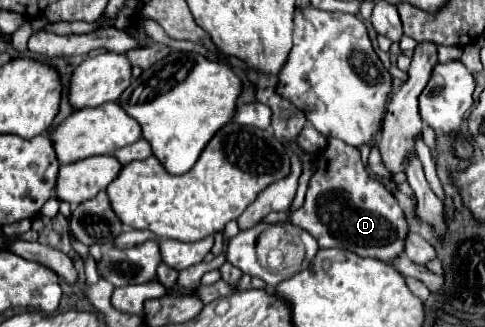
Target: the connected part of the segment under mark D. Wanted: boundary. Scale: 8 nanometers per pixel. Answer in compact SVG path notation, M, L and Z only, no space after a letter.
M328 138L328 146L322 152L322 162L318 164L318 170L310 180L304 206L296 212L290 212L290 220L292 220L292 224L310 232L316 238L320 248L346 248L358 256L378 258L382 262L394 260L396 256L402 254L404 240L408 234L408 222L406 222L406 216L404 216L398 200L380 182L372 180L366 174L360 152L336 138Z

